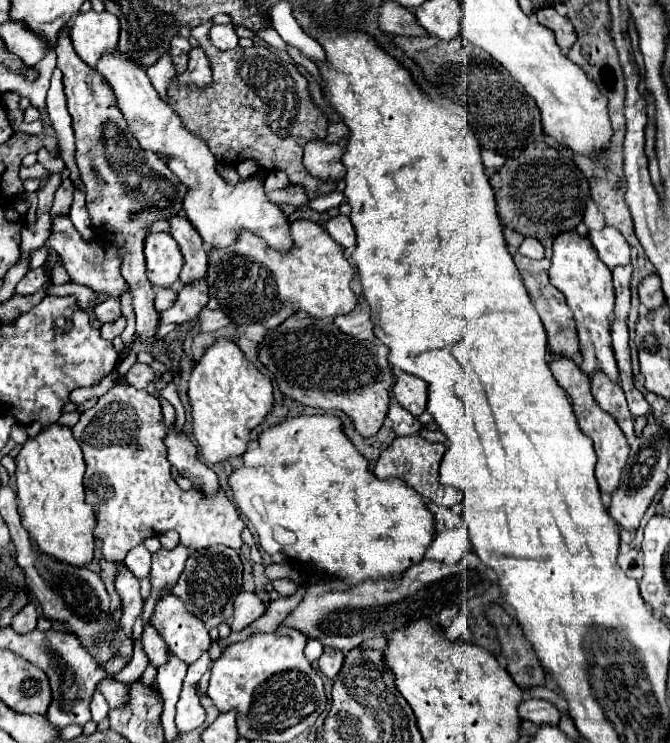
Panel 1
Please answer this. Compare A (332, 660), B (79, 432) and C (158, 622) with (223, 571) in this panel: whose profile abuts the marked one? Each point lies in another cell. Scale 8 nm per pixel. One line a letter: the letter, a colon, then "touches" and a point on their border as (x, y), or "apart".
A: apart
B: touches (216, 544)
C: touches (194, 615)

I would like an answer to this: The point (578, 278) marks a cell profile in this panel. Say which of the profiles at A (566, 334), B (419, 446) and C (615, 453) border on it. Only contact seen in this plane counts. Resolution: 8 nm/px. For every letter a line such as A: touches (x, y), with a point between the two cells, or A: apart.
A: touches (565, 303)
B: apart
C: touches (583, 372)

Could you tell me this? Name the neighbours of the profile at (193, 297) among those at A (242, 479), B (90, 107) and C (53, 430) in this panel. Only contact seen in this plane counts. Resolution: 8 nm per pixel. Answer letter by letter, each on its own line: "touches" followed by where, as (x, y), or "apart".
A: apart
B: touches (160, 319)
C: apart

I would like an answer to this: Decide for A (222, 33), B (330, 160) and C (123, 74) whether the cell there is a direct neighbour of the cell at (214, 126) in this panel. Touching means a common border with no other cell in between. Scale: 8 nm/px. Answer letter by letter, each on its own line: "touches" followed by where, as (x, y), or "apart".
A: touches (215, 46)
B: touches (306, 169)
C: touches (192, 131)

